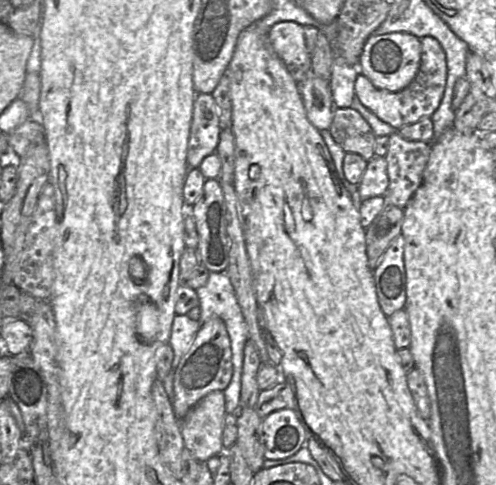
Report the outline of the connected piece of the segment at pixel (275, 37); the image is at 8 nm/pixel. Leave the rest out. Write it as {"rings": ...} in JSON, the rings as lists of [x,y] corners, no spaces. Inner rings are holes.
{"rings":[[[294,21],[278,22],[268,30],[267,39],[296,83],[303,82],[312,72],[304,27]]]}

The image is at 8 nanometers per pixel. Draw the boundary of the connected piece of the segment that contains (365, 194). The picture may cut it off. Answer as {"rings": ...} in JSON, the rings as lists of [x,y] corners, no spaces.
{"rings":[[[374,156],[368,161],[362,179],[357,186],[357,198],[355,200],[359,204],[361,200],[385,196],[388,186],[387,161],[385,157]]]}

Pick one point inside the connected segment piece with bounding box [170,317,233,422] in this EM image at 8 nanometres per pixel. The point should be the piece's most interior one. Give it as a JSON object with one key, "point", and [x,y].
{"point":[207,366]}

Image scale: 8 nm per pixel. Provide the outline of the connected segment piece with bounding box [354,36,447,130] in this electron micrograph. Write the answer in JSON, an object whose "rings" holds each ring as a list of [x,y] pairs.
{"rings":[[[431,36],[420,39],[421,61],[419,70],[413,81],[398,92],[378,89],[371,81],[358,74],[355,80],[355,94],[360,102],[374,113],[379,119],[399,130],[401,127],[413,124],[423,117],[431,117],[439,107],[447,79],[446,56],[440,43]]]}

